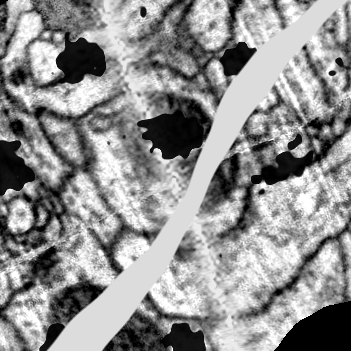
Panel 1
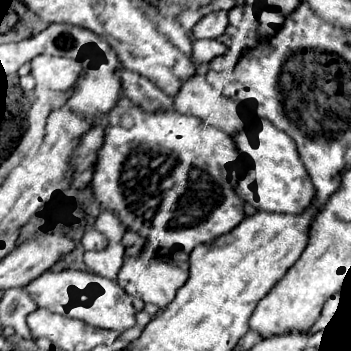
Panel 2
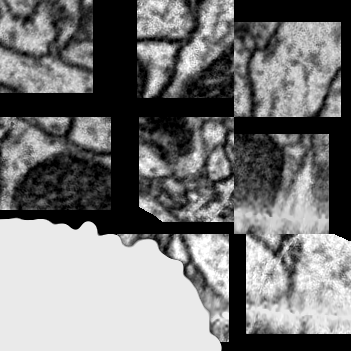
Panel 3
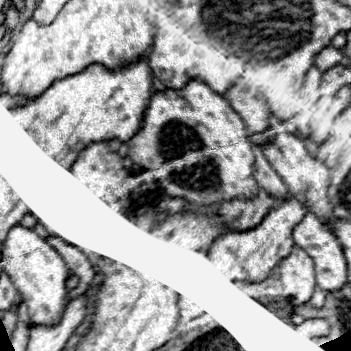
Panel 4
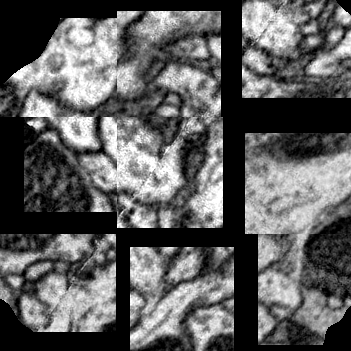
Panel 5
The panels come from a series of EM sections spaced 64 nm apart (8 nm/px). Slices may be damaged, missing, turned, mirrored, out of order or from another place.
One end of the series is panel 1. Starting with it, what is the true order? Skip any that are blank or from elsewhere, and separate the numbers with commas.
1, 2, 3, 4, 5

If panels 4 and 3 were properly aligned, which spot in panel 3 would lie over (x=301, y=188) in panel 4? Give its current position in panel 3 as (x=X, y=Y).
(x=64, y=78)

